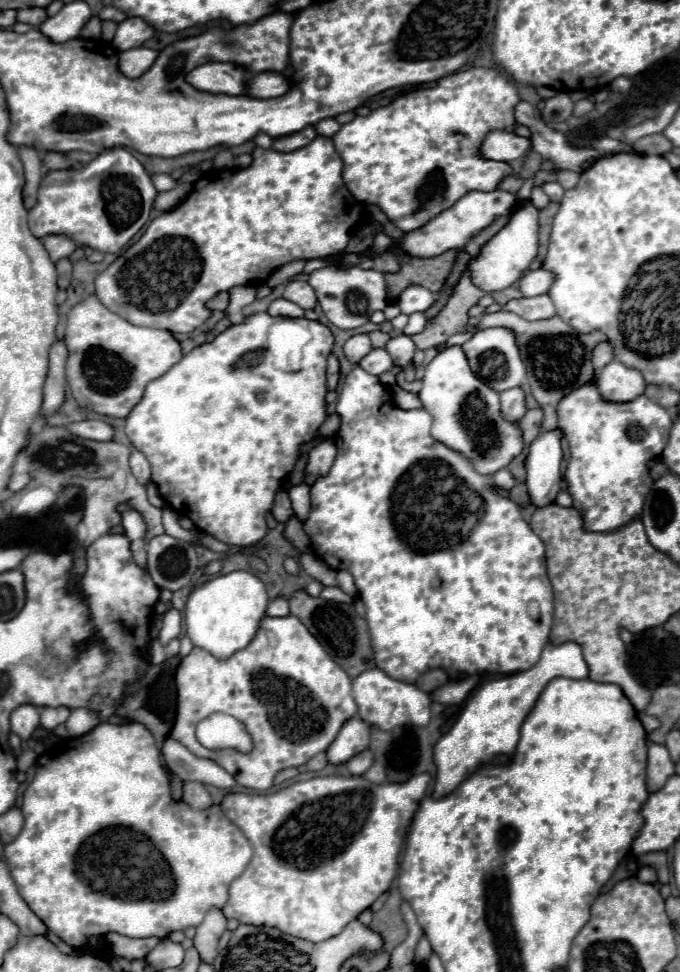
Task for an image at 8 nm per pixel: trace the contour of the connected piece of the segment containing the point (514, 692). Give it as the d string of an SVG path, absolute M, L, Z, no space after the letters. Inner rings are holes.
M548 643L542 651L540 661L534 667L514 673L514 675L492 679L484 683L474 695L470 695L456 723L434 745L436 779L434 779L432 797L440 799L448 795L450 791L454 791L456 785L460 785L466 777L470 777L480 767L480 763L488 763L494 755L512 755L520 739L520 725L524 717L536 703L546 683L554 677L570 677L570 679L588 677L588 665L582 657L580 645Z

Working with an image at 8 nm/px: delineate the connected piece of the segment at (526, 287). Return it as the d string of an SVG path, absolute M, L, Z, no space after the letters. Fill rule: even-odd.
M536 269L536 271L528 271L522 279L520 279L520 291L524 297L536 297L548 291L548 287L552 285L554 275L546 269Z

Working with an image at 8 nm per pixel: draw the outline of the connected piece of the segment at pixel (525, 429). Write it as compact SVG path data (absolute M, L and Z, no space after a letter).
M528 409L526 415L520 419L520 429L522 429L522 435L524 435L524 445L526 443L532 443L540 433L540 421L542 421L542 409Z

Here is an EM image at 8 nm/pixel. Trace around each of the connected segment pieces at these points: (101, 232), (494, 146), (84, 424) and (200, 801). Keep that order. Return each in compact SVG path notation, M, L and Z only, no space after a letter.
M108 149L80 169L48 171L44 175L38 203L28 213L30 231L36 237L64 233L96 251L120 253L148 221L156 195L152 179L128 149Z
M490 131L482 145L478 155L482 159L494 159L494 161L514 161L518 157L522 157L526 151L530 149L530 139L526 137L518 137L510 131Z
M102 419L70 423L66 429L82 439L94 439L94 441L112 441L114 439L114 427Z
M188 781L184 783L184 795L182 801L188 803L192 809L206 809L212 805L210 793L206 791L206 787L198 781Z

